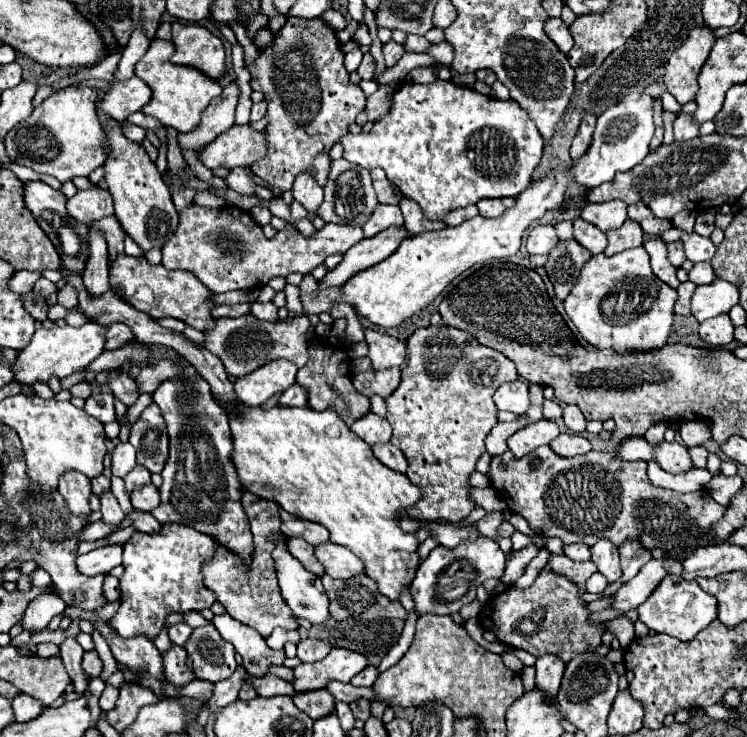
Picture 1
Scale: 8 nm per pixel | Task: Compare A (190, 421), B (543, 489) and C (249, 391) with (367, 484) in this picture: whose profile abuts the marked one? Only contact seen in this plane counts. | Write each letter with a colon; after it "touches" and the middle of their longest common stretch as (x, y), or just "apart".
A: touches (231, 452)
B: apart
C: touches (248, 404)

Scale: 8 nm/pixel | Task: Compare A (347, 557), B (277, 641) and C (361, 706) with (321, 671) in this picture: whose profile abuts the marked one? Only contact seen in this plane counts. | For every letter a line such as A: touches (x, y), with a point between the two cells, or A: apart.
A: apart
B: apart
C: apart

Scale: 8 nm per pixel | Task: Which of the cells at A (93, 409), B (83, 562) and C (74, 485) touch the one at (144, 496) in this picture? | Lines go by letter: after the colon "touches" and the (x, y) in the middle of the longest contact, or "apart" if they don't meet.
A: apart
B: apart
C: apart

